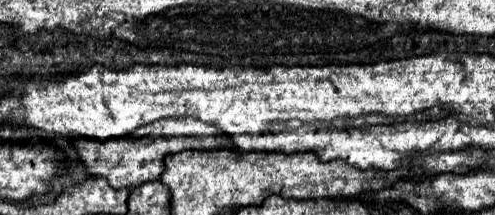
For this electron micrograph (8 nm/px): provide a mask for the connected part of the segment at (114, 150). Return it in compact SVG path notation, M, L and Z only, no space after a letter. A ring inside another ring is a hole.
M181 117L181 119L163 119L157 121L155 125L153 123L145 125L127 137L107 139L107 141L73 139L71 145L77 151L87 173L95 177L105 177L113 189L125 189L159 179L159 175L163 173L163 157L171 153L171 143L169 143L171 137L183 137L183 135L217 135L217 131L215 127L209 127L197 119Z

